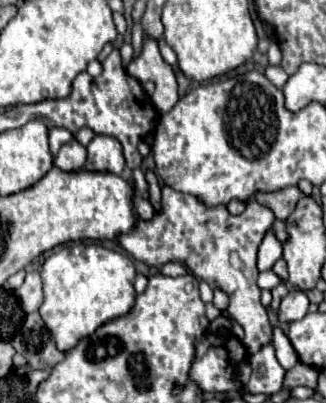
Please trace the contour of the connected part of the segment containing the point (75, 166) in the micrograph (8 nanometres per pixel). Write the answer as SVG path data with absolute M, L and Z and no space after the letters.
M72 140L60 148L54 164L64 172L80 172L86 164L86 148Z

